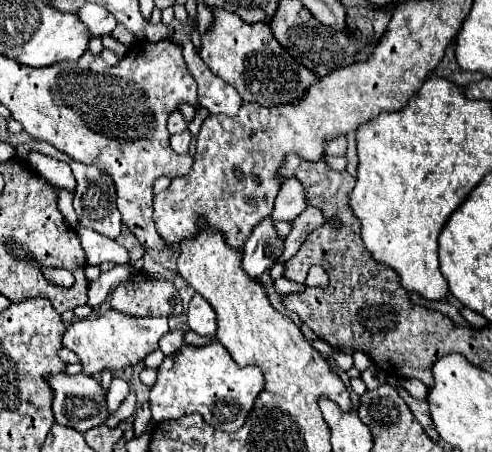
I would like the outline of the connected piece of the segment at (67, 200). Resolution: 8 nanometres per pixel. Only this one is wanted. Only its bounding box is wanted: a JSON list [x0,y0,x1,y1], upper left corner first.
[53,186,77,228]

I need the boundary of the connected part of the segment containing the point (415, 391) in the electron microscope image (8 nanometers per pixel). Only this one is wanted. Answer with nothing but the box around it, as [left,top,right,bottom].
[401,378,429,400]

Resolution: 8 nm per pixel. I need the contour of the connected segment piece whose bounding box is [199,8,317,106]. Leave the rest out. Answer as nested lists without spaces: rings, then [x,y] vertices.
[[[209,8],[213,22],[201,36],[199,56],[203,62],[223,80],[227,80],[245,102],[261,106],[279,106],[295,102],[317,76],[299,66],[299,62],[275,40],[267,24],[245,24],[233,12],[221,12],[221,8]]]

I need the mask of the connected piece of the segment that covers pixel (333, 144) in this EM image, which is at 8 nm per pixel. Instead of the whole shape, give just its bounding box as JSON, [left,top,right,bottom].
[325,136,347,156]

